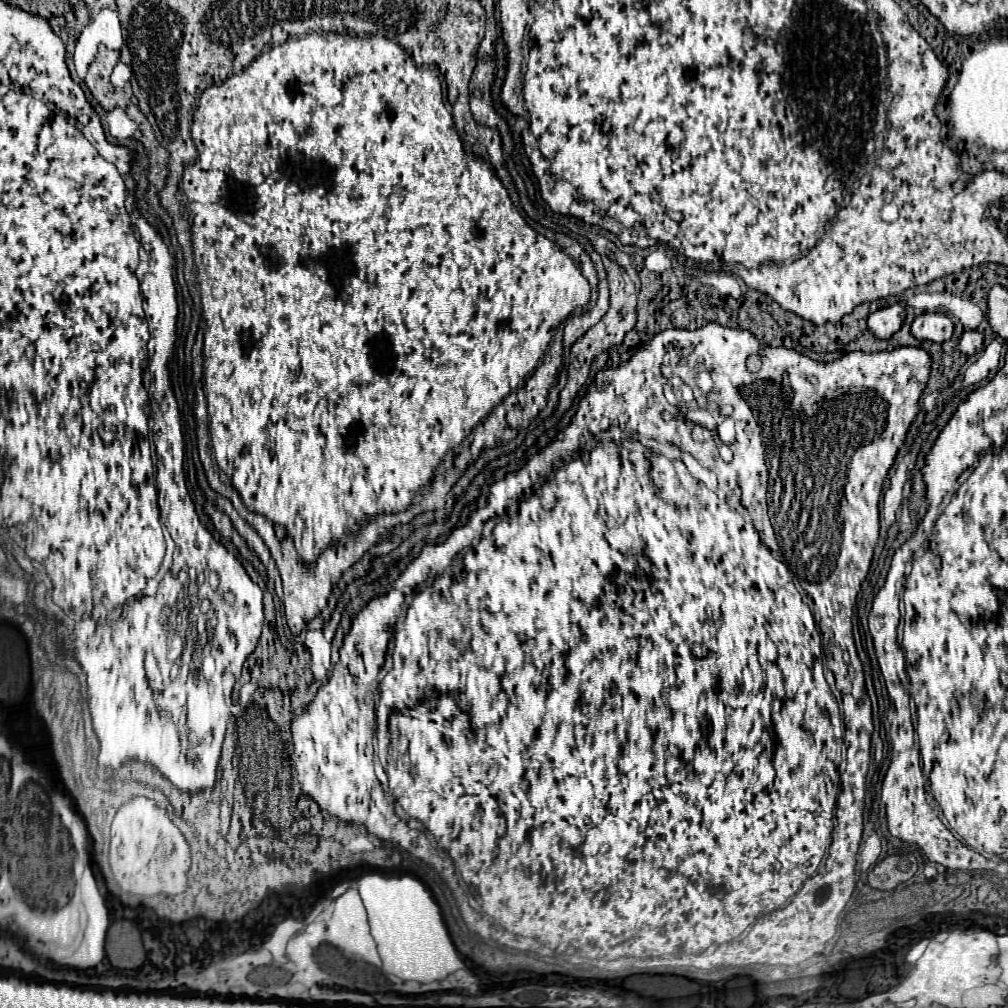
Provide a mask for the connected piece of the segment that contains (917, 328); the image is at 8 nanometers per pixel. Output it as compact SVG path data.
M925 312L925 314L919 314L915 316L913 324L911 324L911 334L917 338L917 340L931 340L931 342L945 342L951 338L953 334L953 322L945 316L945 314L939 314L939 312Z

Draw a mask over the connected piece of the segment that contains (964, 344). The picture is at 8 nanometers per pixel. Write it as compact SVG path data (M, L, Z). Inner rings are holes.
M965 330L959 338L959 344L957 344L957 350L971 356L975 352L979 352L983 348L983 334L977 332L977 330Z

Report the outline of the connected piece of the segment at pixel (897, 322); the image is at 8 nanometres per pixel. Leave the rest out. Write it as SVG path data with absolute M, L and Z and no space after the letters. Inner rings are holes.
M891 304L869 314L867 326L877 338L891 338L901 328L903 316L905 316L905 308L901 304Z

